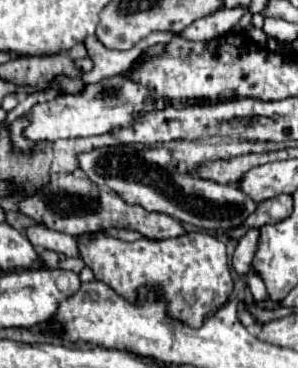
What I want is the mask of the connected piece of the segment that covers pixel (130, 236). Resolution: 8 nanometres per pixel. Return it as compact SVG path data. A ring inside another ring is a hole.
M111 228L111 230L101 230L101 232L107 234L107 236L115 236L115 238L119 238L119 240L127 240L127 242L145 238L143 234L139 234L139 232L135 232L135 230L115 230L115 228Z

